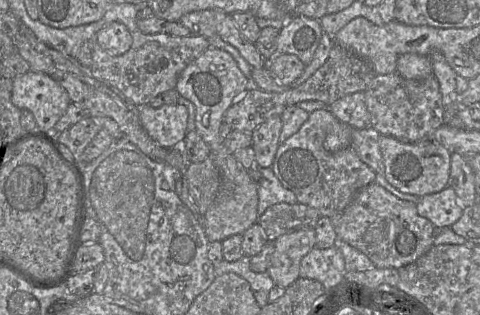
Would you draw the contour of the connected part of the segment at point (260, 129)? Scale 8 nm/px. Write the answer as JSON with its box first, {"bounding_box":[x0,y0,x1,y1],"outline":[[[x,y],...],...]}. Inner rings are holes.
{"bounding_box":[252,115,281,168],"outline":[[[275,115],[260,124],[252,133],[252,147],[258,168],[272,167],[280,145],[281,115]]]}

